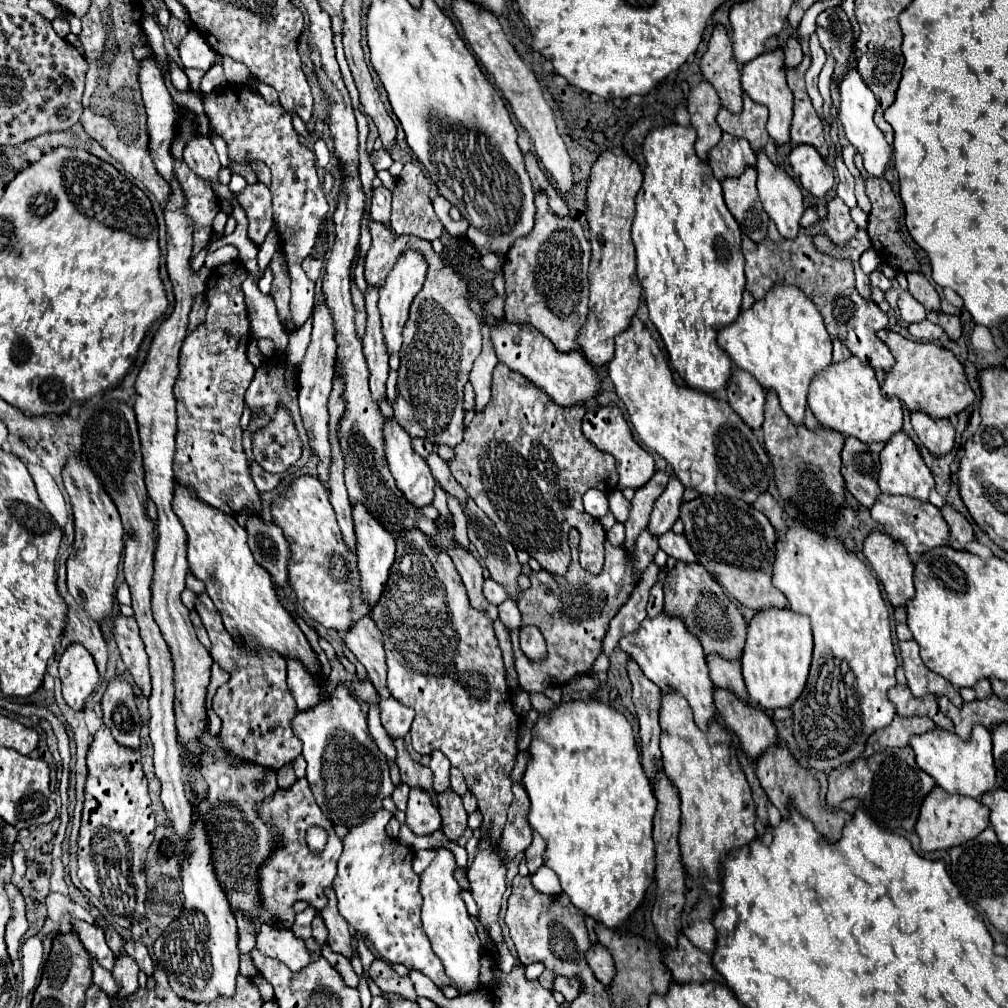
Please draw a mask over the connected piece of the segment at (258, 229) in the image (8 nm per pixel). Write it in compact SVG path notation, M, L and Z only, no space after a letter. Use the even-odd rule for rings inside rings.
M258 182L252 184L244 190L244 194L236 196L240 206L244 208L244 212L248 214L248 236L250 240L254 240L258 246L262 244L266 232L274 226L272 224L272 198L270 198L270 190Z

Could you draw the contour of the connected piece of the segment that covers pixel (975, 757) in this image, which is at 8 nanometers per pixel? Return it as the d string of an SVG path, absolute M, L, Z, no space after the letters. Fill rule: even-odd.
M976 724L972 730L970 740L962 740L954 732L946 732L940 728L934 728L928 734L912 736L910 746L914 748L918 766L930 774L940 788L944 788L948 794L964 794L972 798L984 796L984 792L994 790L996 786L996 768L994 768L994 756L992 756L992 738L988 728Z

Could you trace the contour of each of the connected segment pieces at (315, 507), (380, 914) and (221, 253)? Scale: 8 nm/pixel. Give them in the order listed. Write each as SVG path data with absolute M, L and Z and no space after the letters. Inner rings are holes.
M314 476L296 478L290 488L272 502L270 512L290 544L288 580L308 616L324 628L346 632L358 618L370 614L370 608L360 598L356 554L344 546L332 504L328 502L328 490L320 480Z
M382 808L360 826L350 828L350 834L344 838L344 852L334 878L338 910L356 932L362 932L374 944L380 958L388 964L404 964L408 970L420 970L438 988L444 984L452 986L422 930L420 878L412 870L412 850L390 838L384 830L390 818L392 814Z
M222 246L222 248L218 248L216 252L212 252L210 256L206 256L204 266L210 268L210 270L214 270L216 266L220 266L220 264L224 264L224 262L232 262L232 260L236 260L236 258L238 258L238 250L236 250L234 246Z

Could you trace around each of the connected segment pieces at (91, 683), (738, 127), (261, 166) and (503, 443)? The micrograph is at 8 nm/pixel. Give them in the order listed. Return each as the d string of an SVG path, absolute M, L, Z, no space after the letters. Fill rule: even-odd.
M80 642L64 650L60 658L60 680L66 704L74 710L80 710L84 706L84 698L92 694L98 684L98 670L92 662L92 654L88 654Z
M746 94L742 114L732 114L722 108L716 116L716 122L722 128L722 132L734 134L736 138L746 138L756 152L764 152L764 146L770 142L766 132L766 120L768 108L752 102Z
M250 160L248 164L250 164L252 170L256 172L258 180L262 180L266 186L270 186L270 170L268 170L268 166L266 166L264 162L258 162L258 160Z
M502 362L496 364L492 374L492 400L484 412L476 414L470 426L464 432L462 444L454 448L454 458L448 460L448 466L454 478L466 488L478 508L496 524L498 532L512 542L518 550L528 552L536 558L544 570L564 576L570 566L570 546L568 546L568 532L570 528L578 528L580 540L580 564L590 574L600 574L604 566L604 542L606 532L600 520L592 518L582 506L582 494L590 488L598 488L602 492L612 492L618 484L618 472L614 466L614 458L606 452L596 450L582 432L582 420L586 414L584 404L574 406L560 406L542 394L528 382L522 374L516 374ZM566 488L570 492L572 504L564 508L556 500L556 492Z

